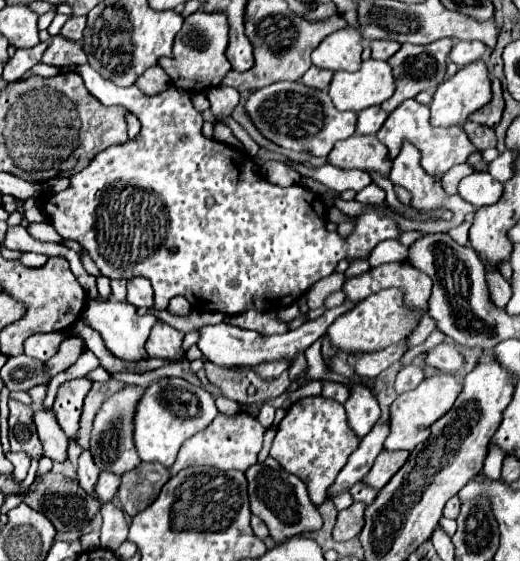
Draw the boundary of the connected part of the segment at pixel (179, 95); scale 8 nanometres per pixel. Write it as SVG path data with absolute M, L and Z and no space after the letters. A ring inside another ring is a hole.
M81 64L77 66L77 74L83 78L83 84L85 88L95 96L99 98L99 102L105 106L121 105L125 106L127 110L131 110L133 114L137 114L137 118L141 120L141 134L135 138L135 140L129 140L121 146L111 146L109 150L103 150L101 154L97 154L91 162L89 168L81 170L79 174L71 176L71 188L67 188L65 192L59 192L59 194L53 194L45 200L43 208L47 212L47 216L51 218L53 222L53 228L65 238L65 240L77 240L87 252L89 256L93 258L93 262L97 264L99 272L107 278L131 278L131 276L145 276L151 280L153 284L153 290L155 290L155 310L165 310L169 300L173 296L185 296L189 300L189 304L197 310L203 310L203 312L223 312L223 314L241 314L245 310L277 310L279 308L287 308L291 306L299 296L303 296L309 286L313 282L319 282L321 278L327 278L333 274L333 270L337 268L337 264L343 260L343 258L353 258L353 262L357 258L365 258L369 256L369 252L383 240L397 240L401 230L395 222L395 218L387 216L379 206L367 206L363 212L355 214L353 216L353 232L347 237L341 236L337 231L325 230L325 206L321 202L321 198L317 194L313 194L311 190L299 186L299 184L293 184L289 188L279 188L277 184L271 184L267 182L265 178L261 178L255 170L255 164L253 160L249 160L245 154L221 144L221 142L215 142L215 140L207 140L203 134L201 134L201 126L203 126L203 116L193 108L191 104L191 98L185 90L179 90L175 86L171 86L169 90L161 92L161 94L155 94L155 96L147 96L143 94L137 86L129 86L129 88L119 88L115 86L111 80L105 80L101 78L89 64ZM207 198L215 198L215 204L213 206L207 206ZM169 246L175 246L177 252L171 254L169 252ZM293 246L299 246L301 250L293 250Z

